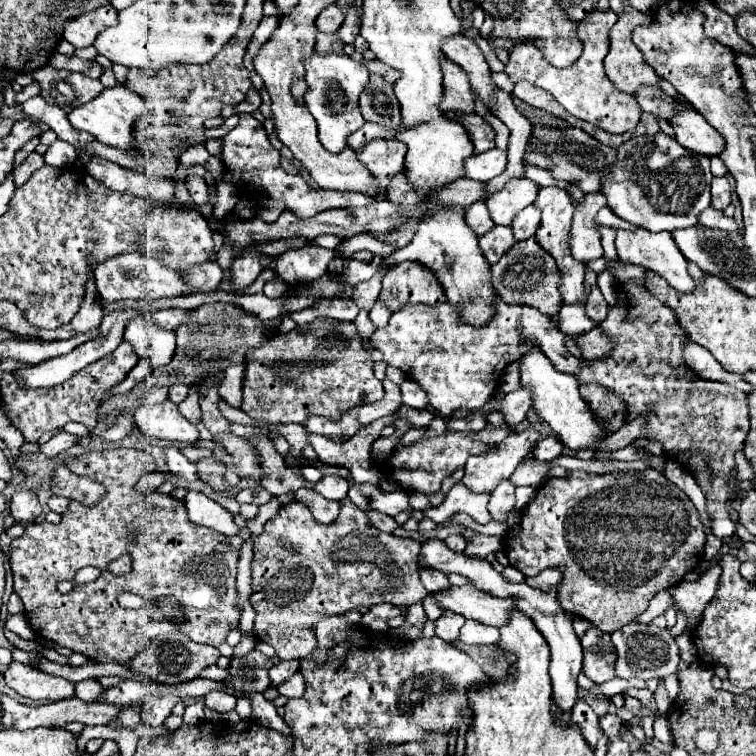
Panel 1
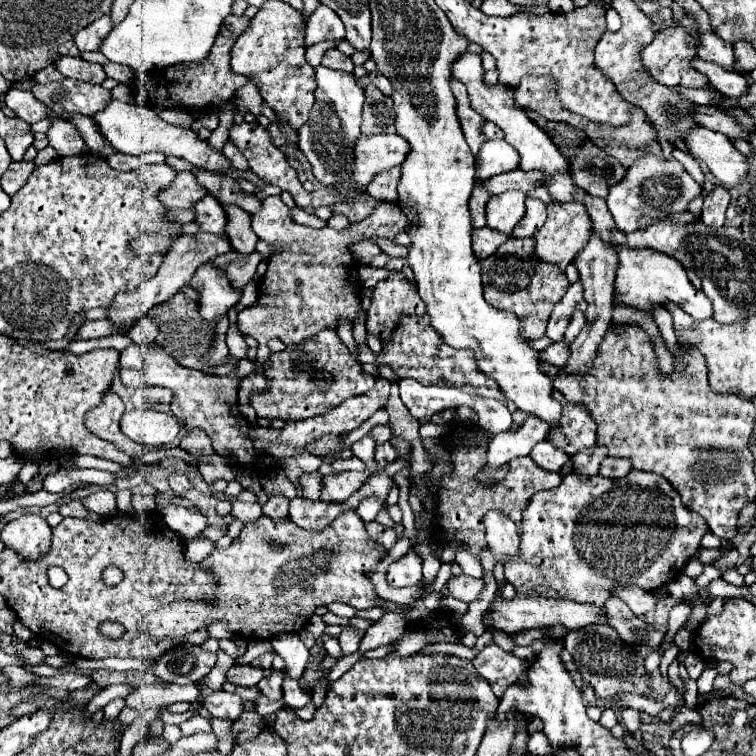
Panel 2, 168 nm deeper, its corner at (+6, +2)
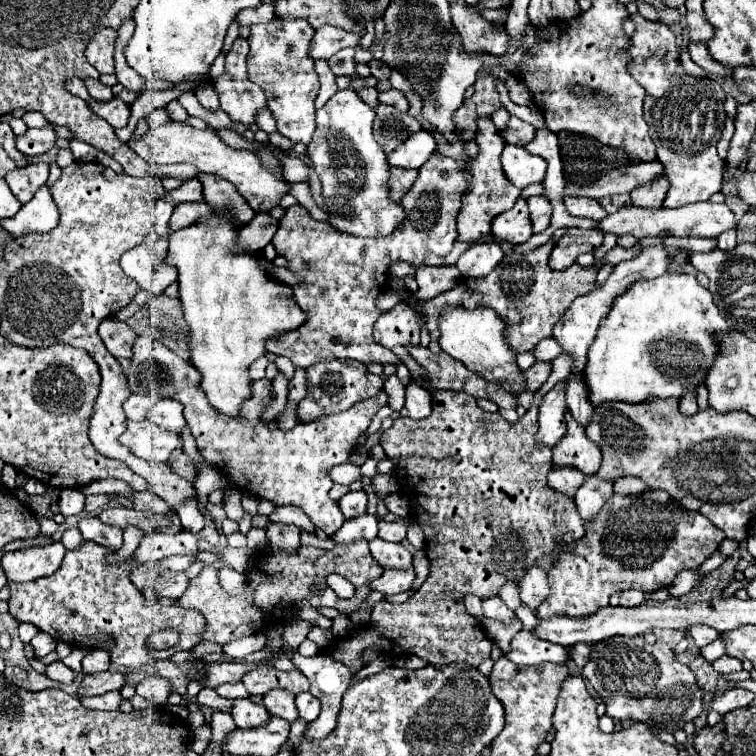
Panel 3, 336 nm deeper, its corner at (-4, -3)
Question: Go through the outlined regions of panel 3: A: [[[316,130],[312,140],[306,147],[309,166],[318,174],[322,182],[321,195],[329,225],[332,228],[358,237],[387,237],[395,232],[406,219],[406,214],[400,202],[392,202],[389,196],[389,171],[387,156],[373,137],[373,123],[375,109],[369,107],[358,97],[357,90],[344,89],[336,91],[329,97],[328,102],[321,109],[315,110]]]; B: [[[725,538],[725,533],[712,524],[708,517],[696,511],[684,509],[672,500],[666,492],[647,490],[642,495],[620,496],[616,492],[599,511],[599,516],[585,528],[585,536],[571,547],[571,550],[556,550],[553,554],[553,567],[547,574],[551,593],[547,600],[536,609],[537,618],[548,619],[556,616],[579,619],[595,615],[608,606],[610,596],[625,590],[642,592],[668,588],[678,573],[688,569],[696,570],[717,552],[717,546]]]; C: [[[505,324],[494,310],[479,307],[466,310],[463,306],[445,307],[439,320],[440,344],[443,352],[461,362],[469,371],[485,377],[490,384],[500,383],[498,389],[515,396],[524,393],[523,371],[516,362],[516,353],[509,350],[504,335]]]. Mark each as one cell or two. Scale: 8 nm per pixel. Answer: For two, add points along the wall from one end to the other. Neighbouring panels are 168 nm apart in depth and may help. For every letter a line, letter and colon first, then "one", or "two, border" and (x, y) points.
A: one
B: one
C: one

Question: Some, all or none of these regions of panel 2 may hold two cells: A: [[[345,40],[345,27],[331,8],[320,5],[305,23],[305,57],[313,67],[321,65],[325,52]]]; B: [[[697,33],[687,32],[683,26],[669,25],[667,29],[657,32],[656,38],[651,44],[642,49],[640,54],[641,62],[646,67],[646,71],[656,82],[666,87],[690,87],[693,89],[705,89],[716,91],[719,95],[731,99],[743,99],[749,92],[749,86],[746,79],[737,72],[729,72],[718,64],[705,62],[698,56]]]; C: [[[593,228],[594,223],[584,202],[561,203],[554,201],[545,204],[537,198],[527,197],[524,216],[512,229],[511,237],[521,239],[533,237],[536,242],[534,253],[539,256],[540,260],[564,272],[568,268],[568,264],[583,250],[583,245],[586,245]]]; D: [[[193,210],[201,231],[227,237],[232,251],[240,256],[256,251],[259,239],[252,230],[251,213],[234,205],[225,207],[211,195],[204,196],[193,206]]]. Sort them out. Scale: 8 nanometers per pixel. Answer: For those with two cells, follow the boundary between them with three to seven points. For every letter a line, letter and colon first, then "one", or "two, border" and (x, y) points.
A: two, border (338, 41), (336, 39), (325, 39), (307, 47)
B: two, border (698, 58), (691, 64), (706, 77), (709, 84), (715, 90)
C: two, border (545, 204), (545, 220), (533, 236)
D: two, border (225, 207), (225, 212), (228, 215), (227, 236)

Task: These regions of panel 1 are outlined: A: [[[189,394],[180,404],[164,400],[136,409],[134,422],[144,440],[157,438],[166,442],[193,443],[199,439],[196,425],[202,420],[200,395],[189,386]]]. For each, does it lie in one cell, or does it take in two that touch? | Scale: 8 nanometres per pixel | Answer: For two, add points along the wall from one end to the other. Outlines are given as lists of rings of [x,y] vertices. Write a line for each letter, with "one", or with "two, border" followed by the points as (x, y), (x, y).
A: two, border (177, 404), (177, 409), (195, 425)

